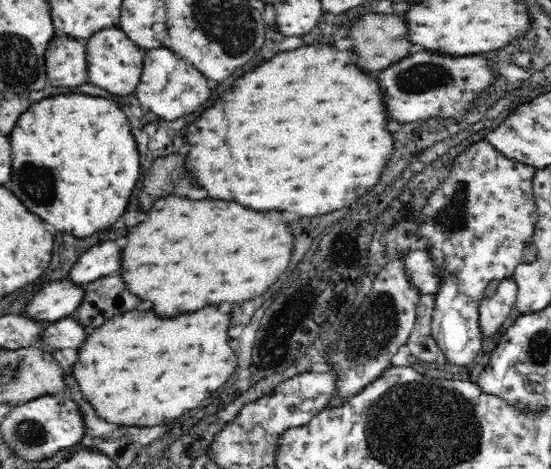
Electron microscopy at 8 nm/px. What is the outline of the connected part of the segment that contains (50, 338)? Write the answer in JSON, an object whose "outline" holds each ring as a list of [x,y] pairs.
{"outline":[[[64,317],[56,322],[49,323],[41,333],[41,341],[54,350],[63,348],[80,348],[80,342],[86,338],[86,330],[73,318]]]}

